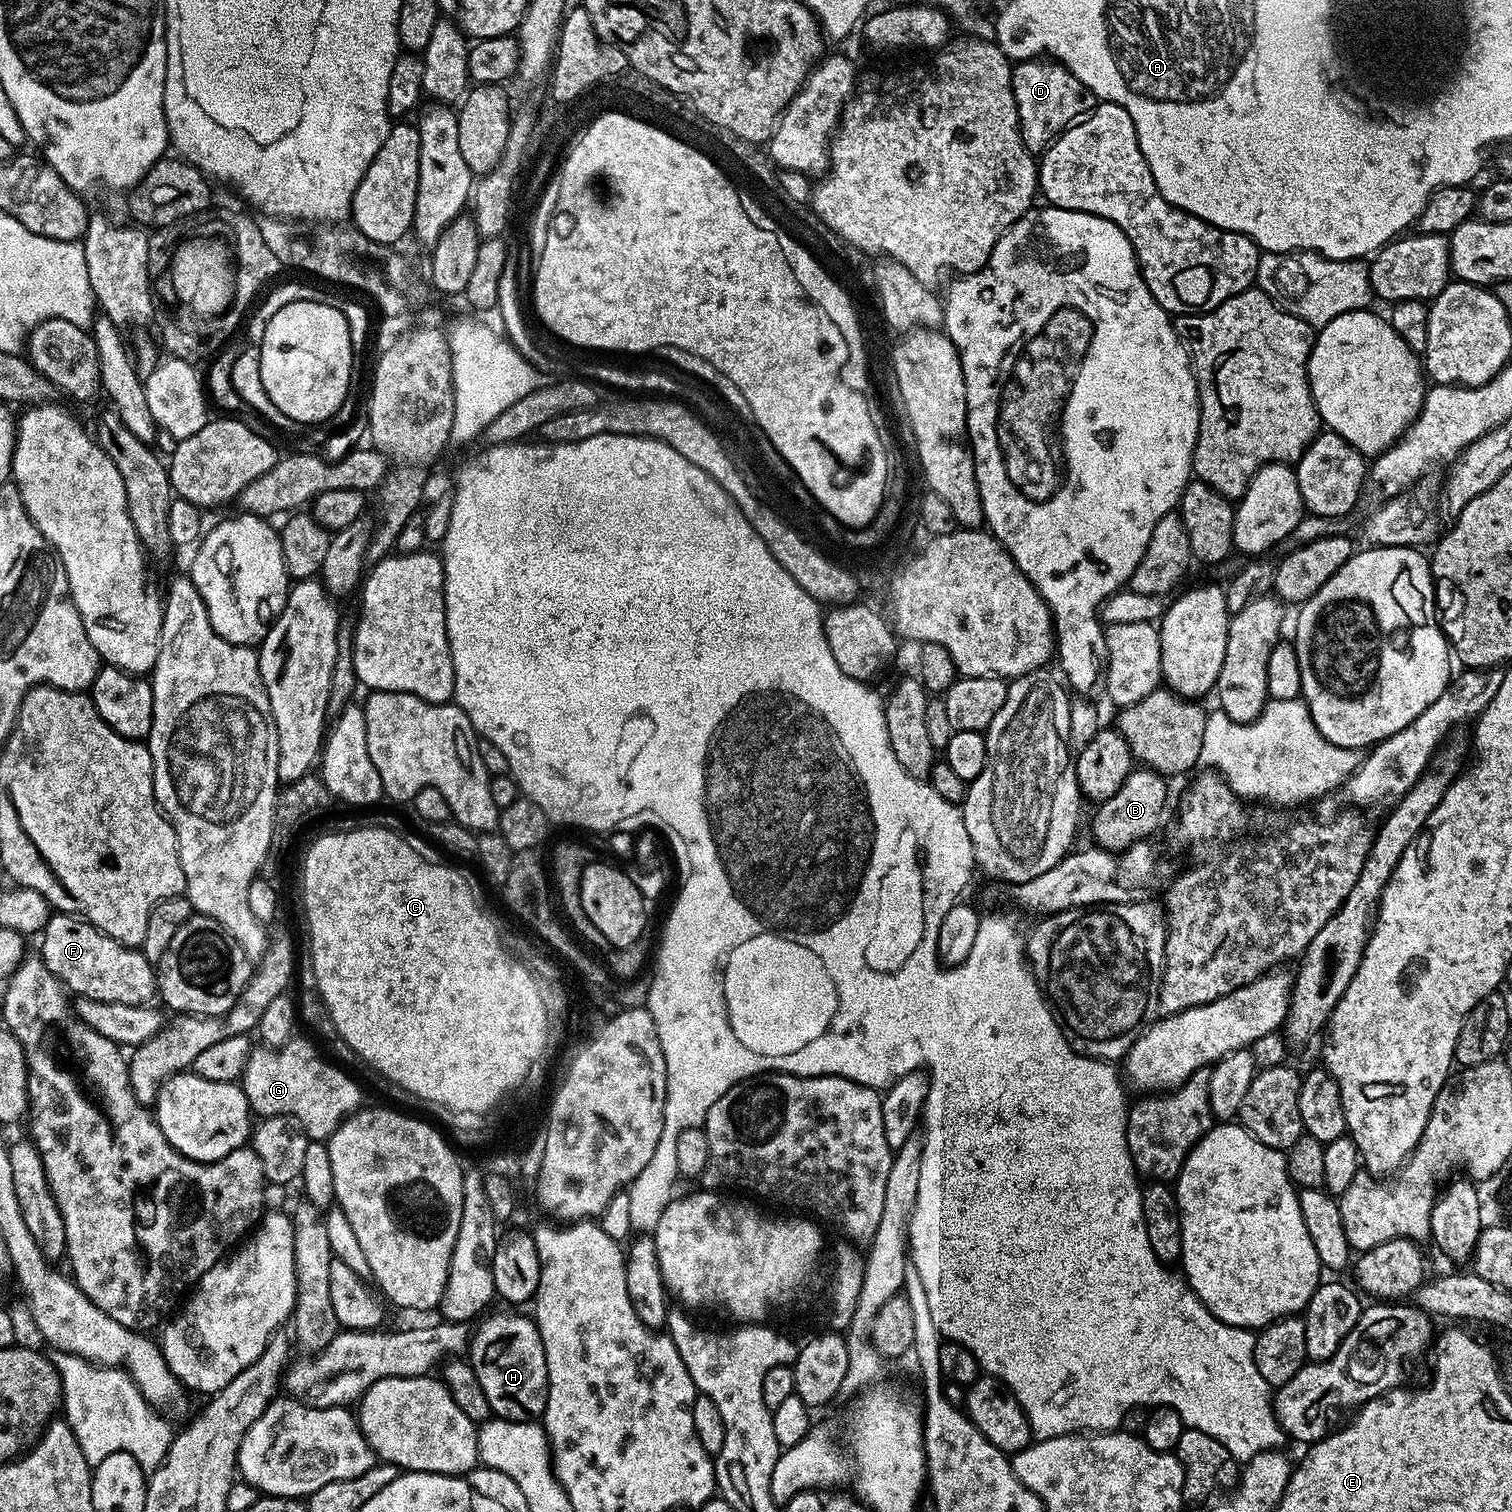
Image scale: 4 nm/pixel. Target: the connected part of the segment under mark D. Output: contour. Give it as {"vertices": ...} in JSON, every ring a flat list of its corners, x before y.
{"vertices":[[1048,58,1019,61,1012,69,1012,89,1018,106,1022,142,1033,154,1044,149,1070,125,1096,107,1098,101,1092,91,1070,70]]}

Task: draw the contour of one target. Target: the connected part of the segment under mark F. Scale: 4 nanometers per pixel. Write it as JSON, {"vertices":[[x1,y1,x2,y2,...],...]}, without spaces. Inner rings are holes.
{"vertices":[[53,914,46,922,39,940,40,959,60,979,69,993,94,998,98,1002,122,1002,123,1004,148,1004,151,996,157,995,158,972,145,958,143,951,136,946,119,944,112,936,105,936,87,918,81,918,79,915]]}

